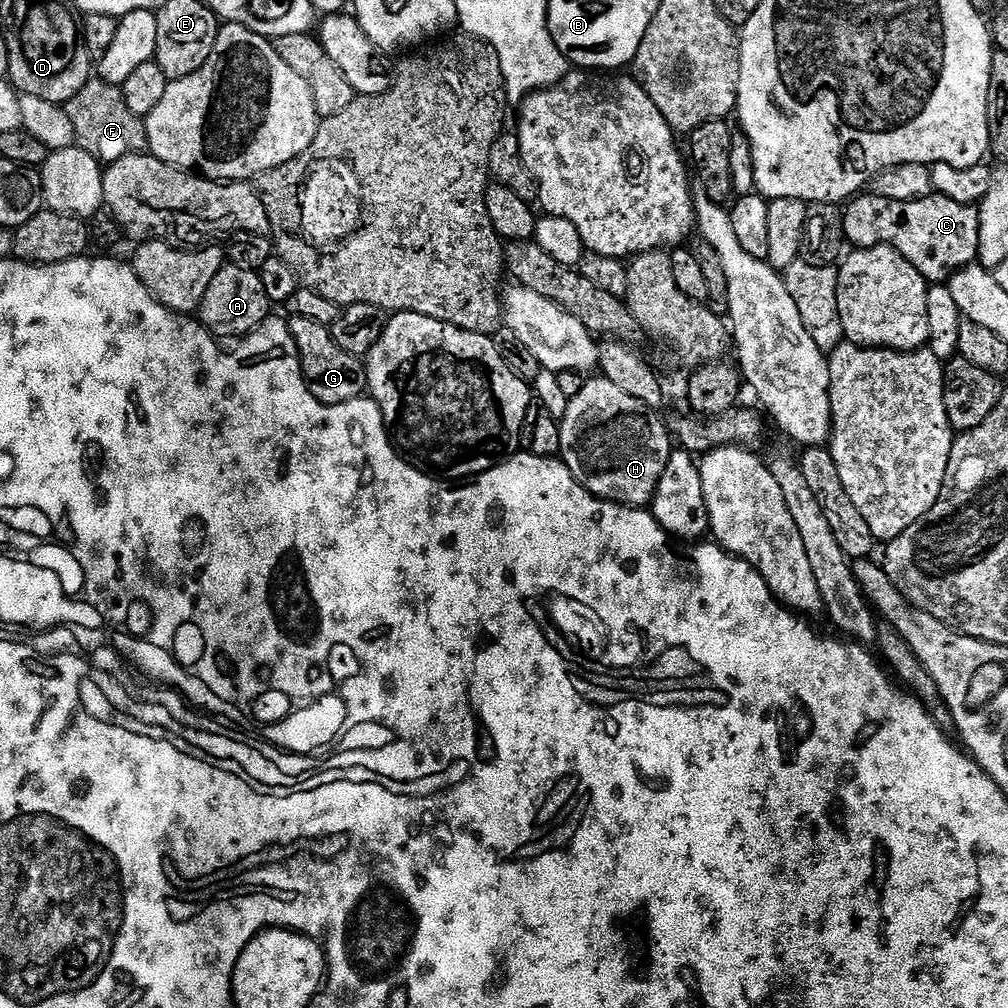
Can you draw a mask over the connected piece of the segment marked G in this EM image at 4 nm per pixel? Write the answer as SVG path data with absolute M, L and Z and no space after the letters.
M293 316L288 320L288 329L300 355L304 380L308 384L310 394L314 394L320 404L341 404L359 400L365 395L365 361L342 350L332 337L331 327L320 325L311 318Z

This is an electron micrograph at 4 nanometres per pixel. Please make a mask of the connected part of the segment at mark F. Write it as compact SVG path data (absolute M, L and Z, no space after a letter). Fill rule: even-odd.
M93 78L63 107L74 126L75 147L86 150L86 154L99 160L101 165L113 164L123 156L148 152L148 129L145 121L126 106L123 87Z

